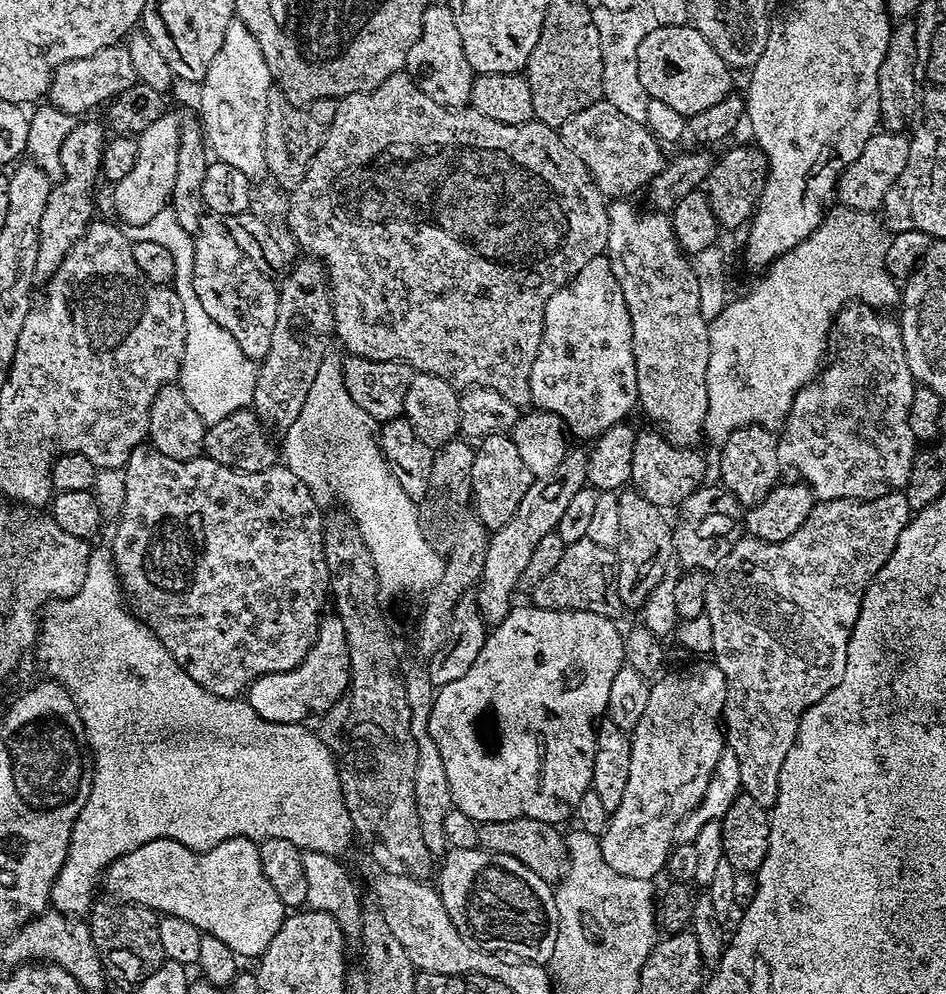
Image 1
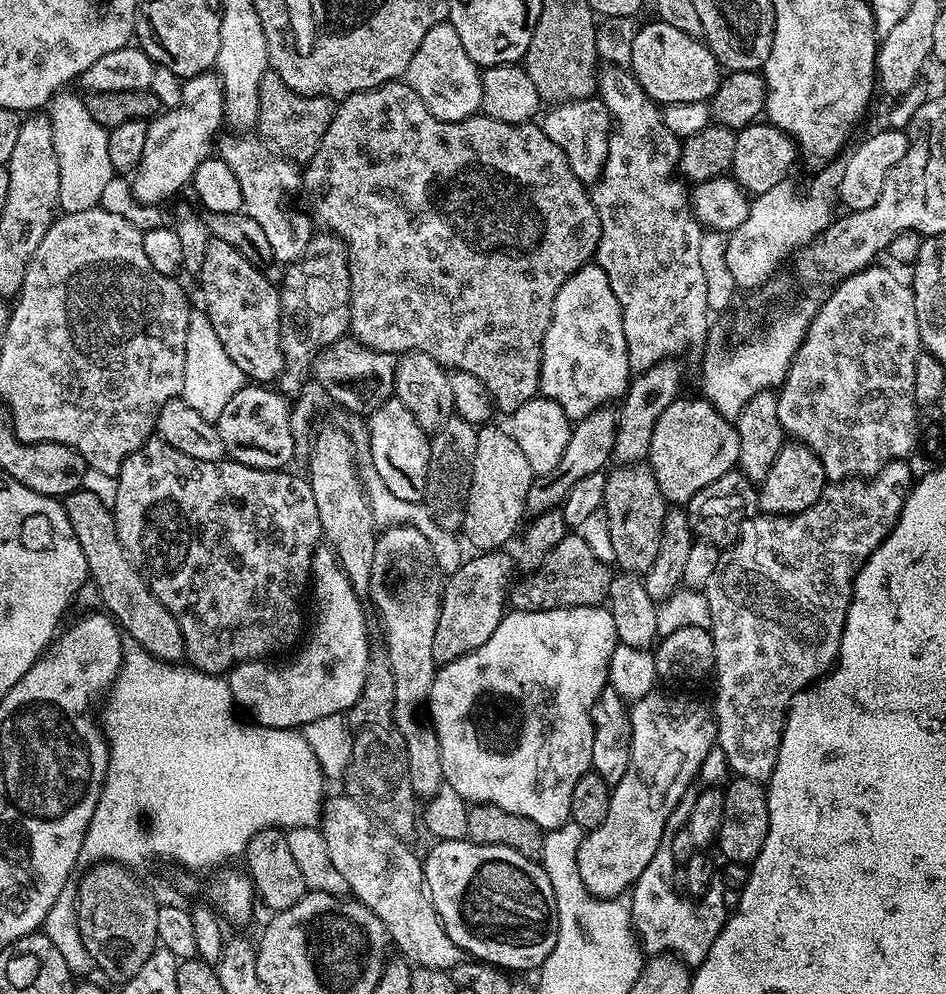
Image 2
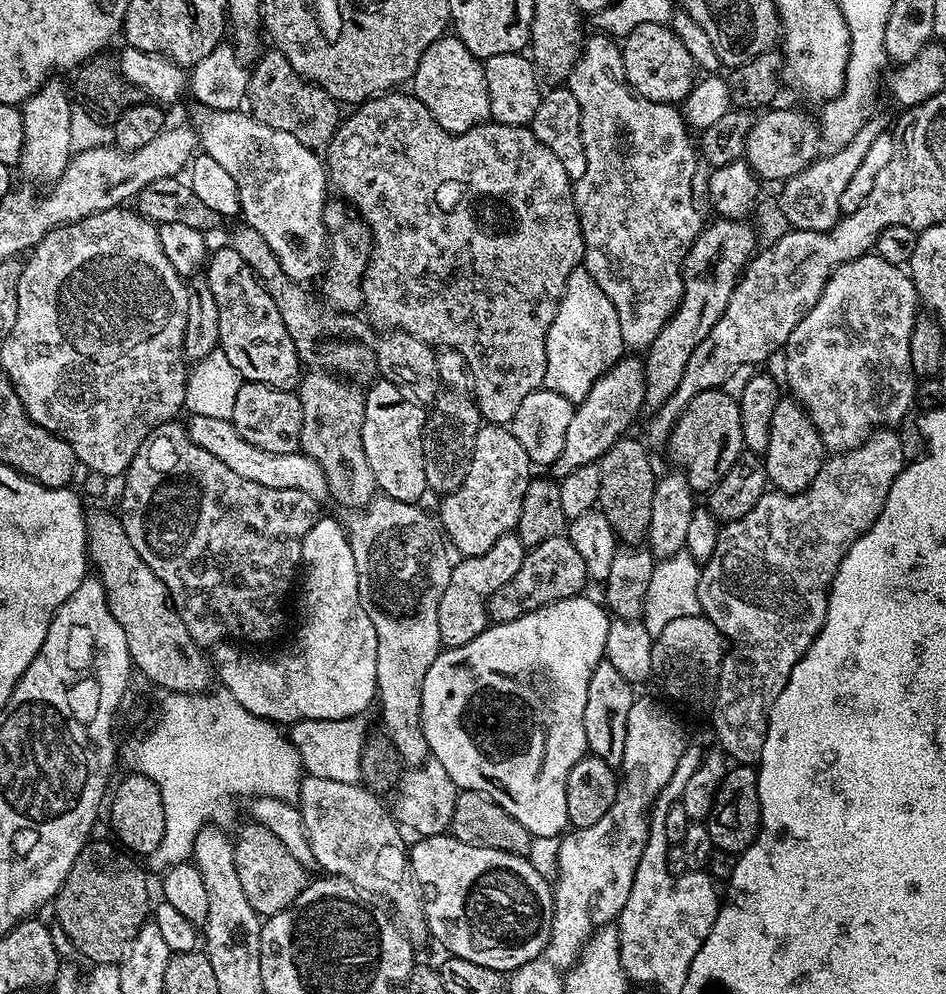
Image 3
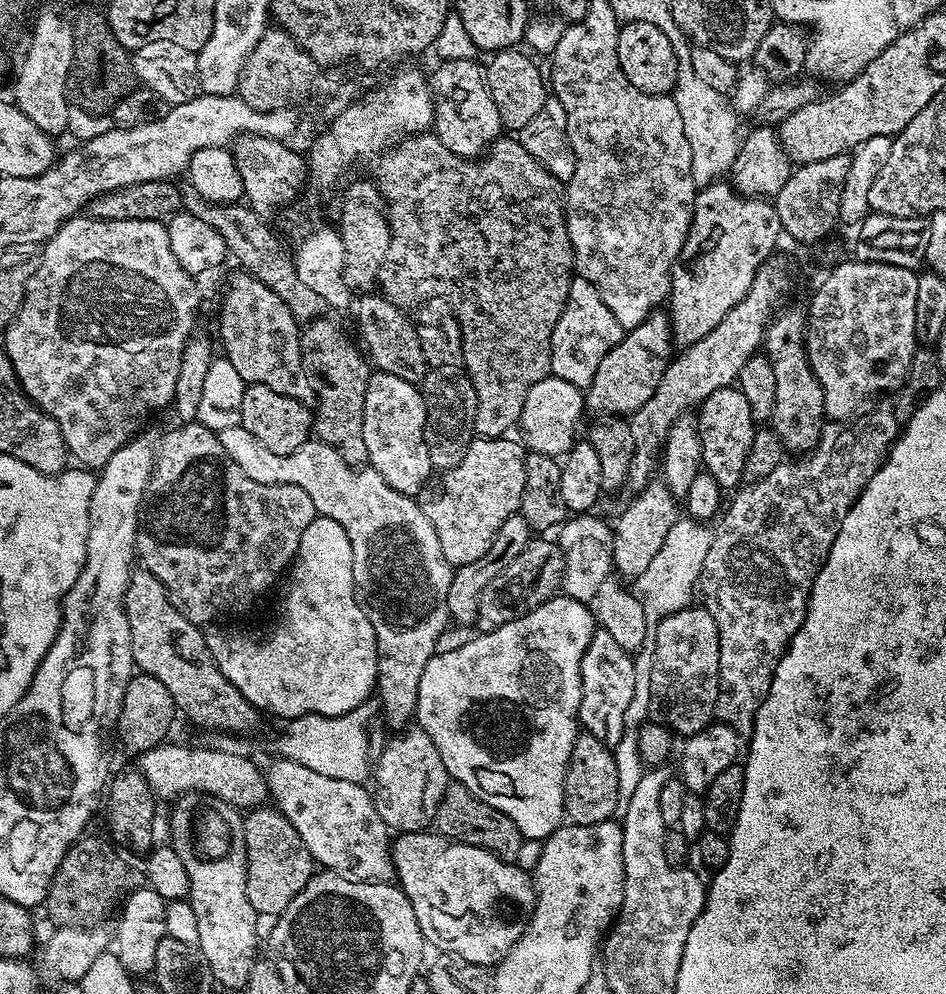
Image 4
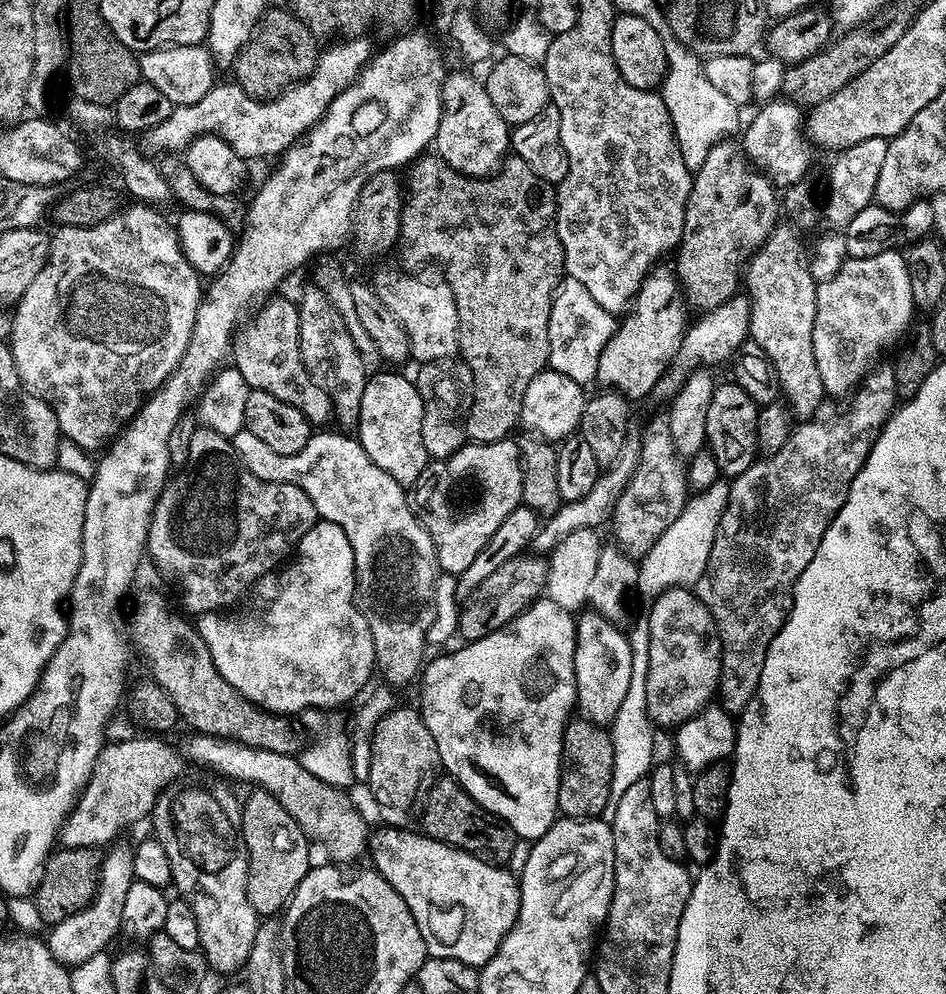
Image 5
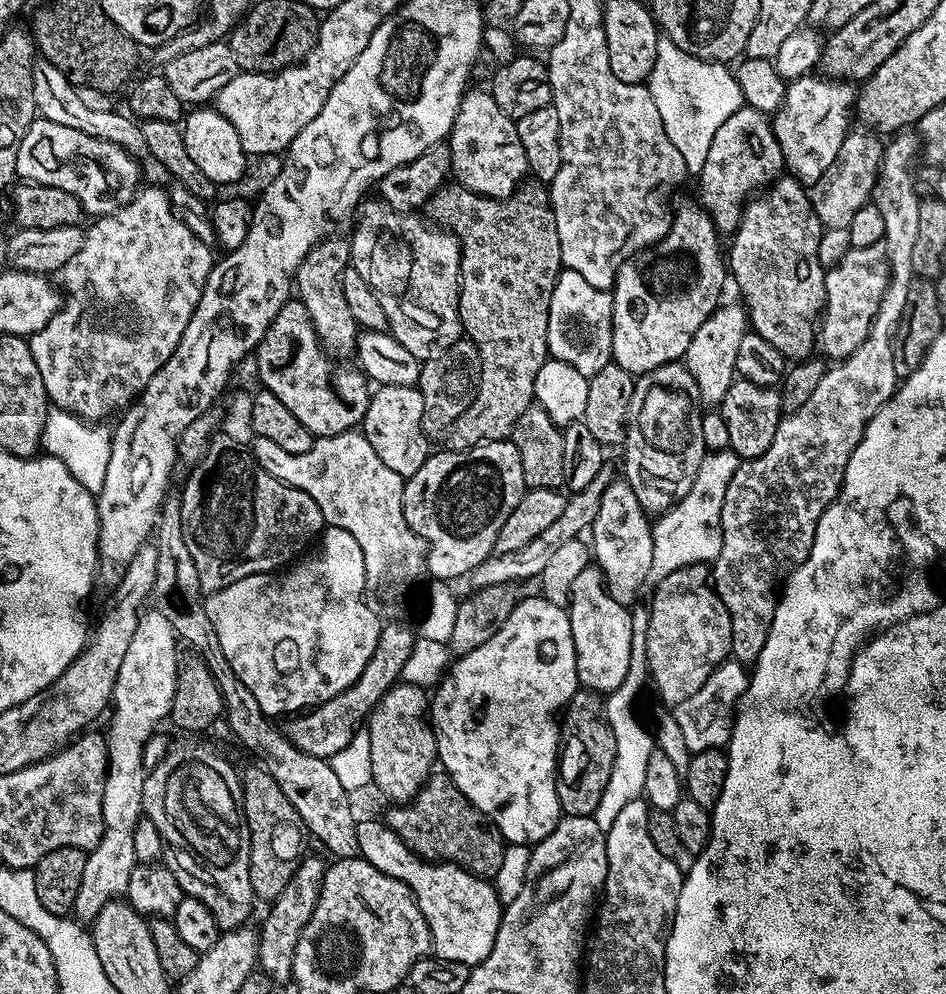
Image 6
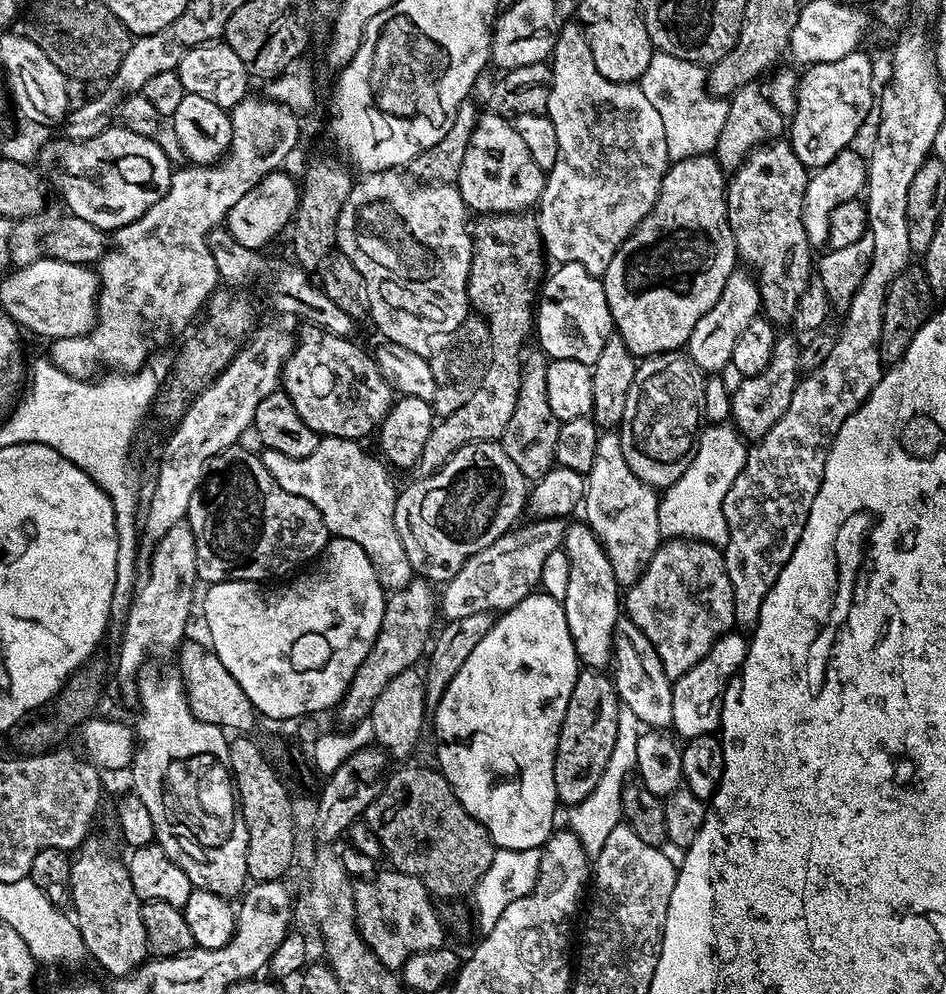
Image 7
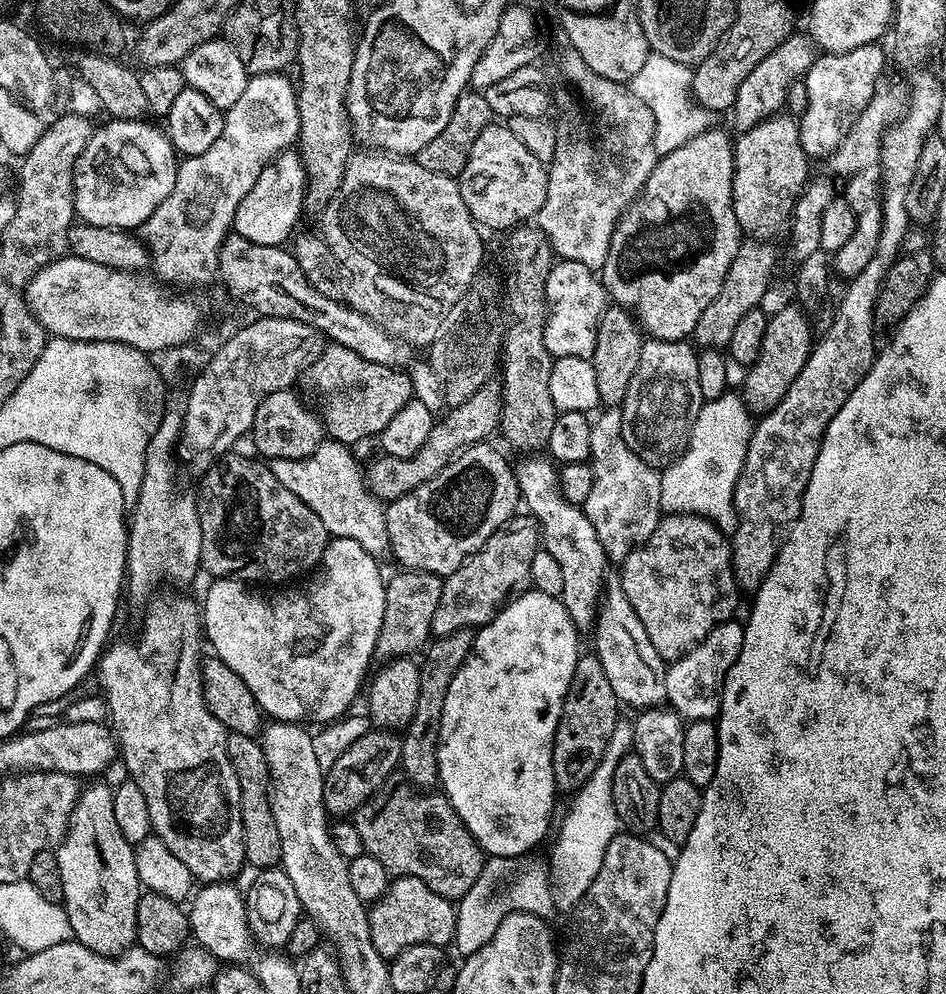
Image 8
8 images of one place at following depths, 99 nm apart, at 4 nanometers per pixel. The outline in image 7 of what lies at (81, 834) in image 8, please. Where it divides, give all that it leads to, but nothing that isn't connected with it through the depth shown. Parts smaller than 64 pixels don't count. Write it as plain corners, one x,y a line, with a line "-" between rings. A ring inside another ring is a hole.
89,838
75,853
70,882
70,908
87,955
93,956
109,972
109,977
130,975
149,959
150,953
146,942
146,926
142,926
142,901
130,882
127,863
108,852
102,841

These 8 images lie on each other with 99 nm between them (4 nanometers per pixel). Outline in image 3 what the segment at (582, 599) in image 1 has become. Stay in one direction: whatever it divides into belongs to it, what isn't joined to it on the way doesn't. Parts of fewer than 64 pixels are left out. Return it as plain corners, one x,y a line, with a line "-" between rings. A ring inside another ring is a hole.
564,534
546,538
546,542
527,549
518,574
514,574
510,582
502,582
502,586
494,590
488,600
488,619
492,624
514,622
548,604
581,595
587,589
584,588
587,584
590,584
590,577
586,562
582,562
582,554
574,550
574,542
570,542

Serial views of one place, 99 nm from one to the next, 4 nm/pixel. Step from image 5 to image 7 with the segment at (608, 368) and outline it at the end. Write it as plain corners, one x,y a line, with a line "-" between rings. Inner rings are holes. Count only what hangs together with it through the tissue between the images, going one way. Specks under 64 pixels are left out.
712,154
675,161
662,178
662,186
650,214
646,214
630,238
618,246
614,258
610,258
610,266
604,271
602,279
615,335
637,358
683,349
698,318
702,318
702,314
718,302
726,286
726,278
730,278
737,268
736,239
728,221
724,169

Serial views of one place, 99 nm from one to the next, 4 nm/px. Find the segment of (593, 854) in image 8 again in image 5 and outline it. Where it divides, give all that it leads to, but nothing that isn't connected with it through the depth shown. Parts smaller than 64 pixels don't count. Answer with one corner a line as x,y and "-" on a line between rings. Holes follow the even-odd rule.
646,630
629,631
631,642
631,674
630,686
626,690
626,698
622,698
622,706
618,706
618,714
612,719
610,731
614,746
614,774
612,775
612,800
622,798
629,786
645,779
654,767
652,751
656,748
656,736
652,720
646,710
646,673
649,669
649,634

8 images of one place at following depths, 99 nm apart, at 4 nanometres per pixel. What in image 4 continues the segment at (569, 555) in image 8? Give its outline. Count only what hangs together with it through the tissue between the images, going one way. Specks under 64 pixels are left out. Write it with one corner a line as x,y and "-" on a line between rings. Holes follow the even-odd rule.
603,630
593,631
590,646
586,646
586,654
582,654
580,667
580,714
578,724
581,729
603,744
615,746
626,731
626,710
630,706
630,698
634,698
634,668
633,653
622,650
614,638

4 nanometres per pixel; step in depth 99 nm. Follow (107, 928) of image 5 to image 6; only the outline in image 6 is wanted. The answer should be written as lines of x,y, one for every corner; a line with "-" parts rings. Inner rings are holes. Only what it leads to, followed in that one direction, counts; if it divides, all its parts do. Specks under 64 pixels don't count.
141,615
134,638
118,669
112,692
112,718
105,731
108,770
104,780
102,812
103,834
98,846
89,851
85,873
73,904
73,915
91,922
110,900
121,899
128,891
130,875
137,866
134,854
134,831
143,817
144,788
147,771
143,766
143,750
158,724
169,717
177,686
178,637
170,622
162,615

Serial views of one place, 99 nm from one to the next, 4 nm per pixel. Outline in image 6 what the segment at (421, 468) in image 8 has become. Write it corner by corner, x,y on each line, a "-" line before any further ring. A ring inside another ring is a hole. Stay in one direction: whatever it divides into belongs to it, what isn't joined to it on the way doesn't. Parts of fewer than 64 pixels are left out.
452,182
439,188
426,205
427,215
460,243
460,327
463,335
478,346
482,358
482,374
474,402
446,433
447,447
454,452
509,439
518,418
533,407
534,378
538,378
538,370
542,370
550,358
546,342
550,294
554,294
554,286
562,271
558,226
554,226
548,188
540,182
531,183
517,188
504,200
495,200
478,196
469,188
461,188

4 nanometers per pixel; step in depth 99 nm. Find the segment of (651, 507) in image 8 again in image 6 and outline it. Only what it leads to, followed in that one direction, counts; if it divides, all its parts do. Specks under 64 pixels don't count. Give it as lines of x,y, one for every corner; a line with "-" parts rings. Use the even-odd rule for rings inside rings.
613,482
602,494
598,514
590,529
590,552
595,567
602,570
606,590
614,602
632,606
640,587
649,583
653,567
657,563
654,558
652,525
649,513
644,511
627,482

